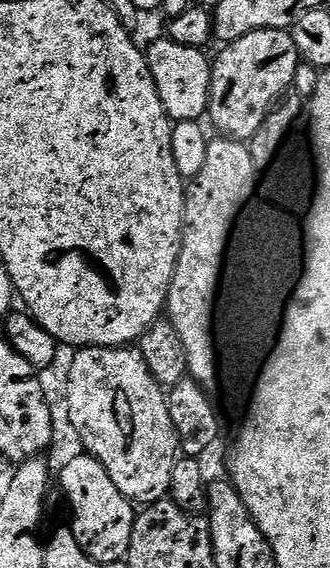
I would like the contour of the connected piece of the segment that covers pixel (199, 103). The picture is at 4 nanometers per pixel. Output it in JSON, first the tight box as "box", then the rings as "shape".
{"box":[145,39,212,122],"shape":[[[170,39],[162,40],[145,49],[147,66],[153,75],[153,83],[157,83],[157,95],[161,95],[161,103],[172,122],[199,121],[206,114],[209,103],[212,62],[209,57],[207,61],[203,49],[178,45]]]}

